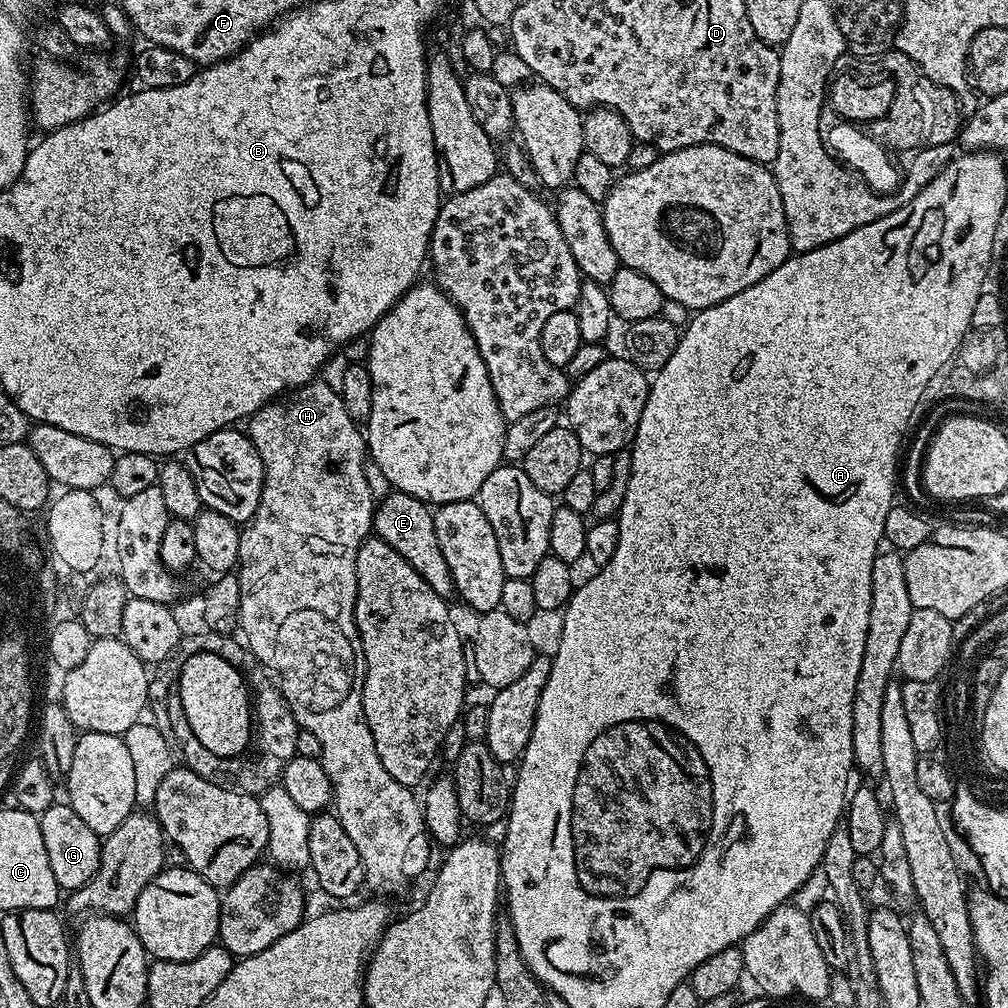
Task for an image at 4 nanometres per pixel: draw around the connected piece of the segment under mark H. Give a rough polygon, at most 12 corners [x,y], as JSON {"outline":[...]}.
{"outline":[[323,378],[262,406],[239,627],[322,742],[373,893],[428,860],[362,706],[366,436]]}

